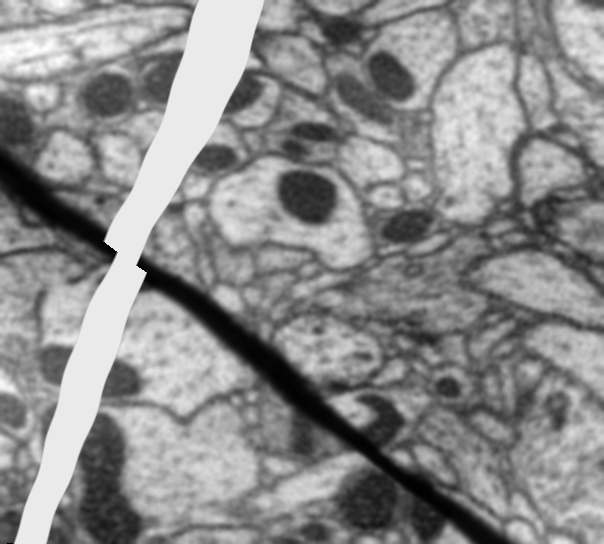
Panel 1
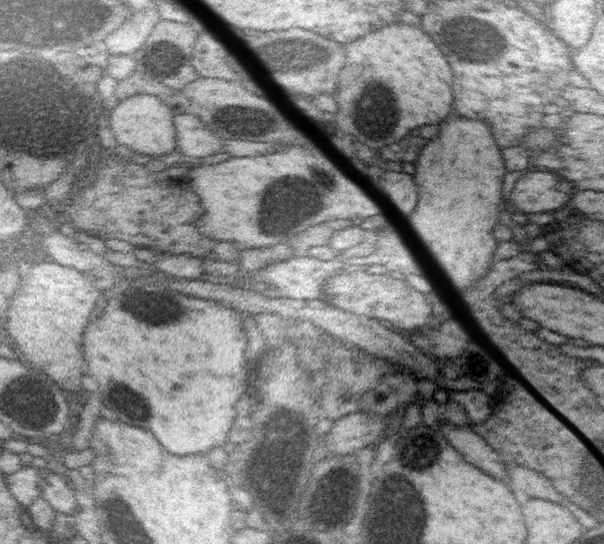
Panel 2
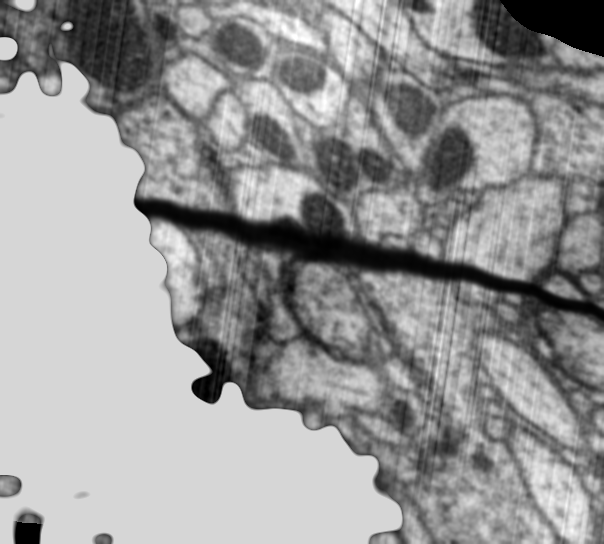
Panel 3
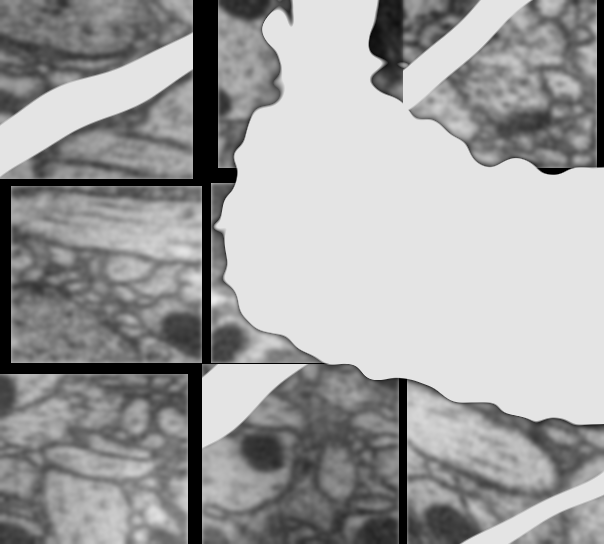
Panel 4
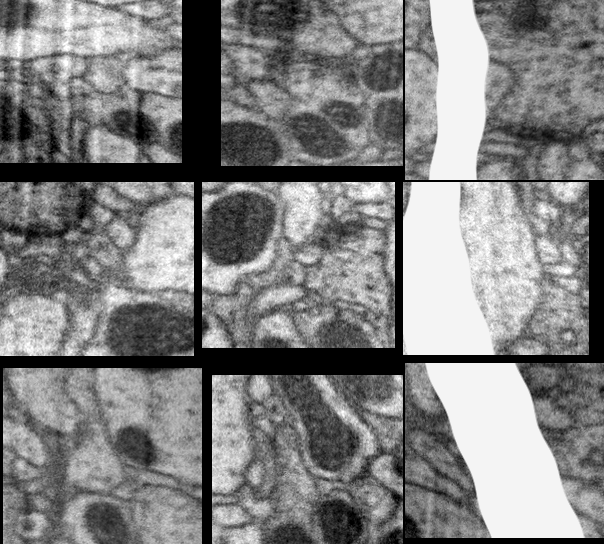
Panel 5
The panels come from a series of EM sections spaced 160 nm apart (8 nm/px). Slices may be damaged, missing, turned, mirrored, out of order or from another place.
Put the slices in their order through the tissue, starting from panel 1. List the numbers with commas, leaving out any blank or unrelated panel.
1, 3, 2, 5, 4

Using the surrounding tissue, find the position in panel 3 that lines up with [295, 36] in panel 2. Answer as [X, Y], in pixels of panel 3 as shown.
[409, 79]

